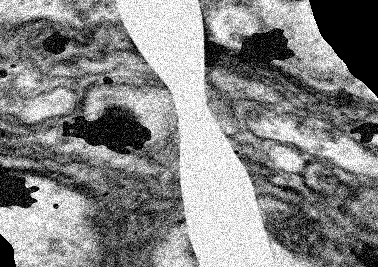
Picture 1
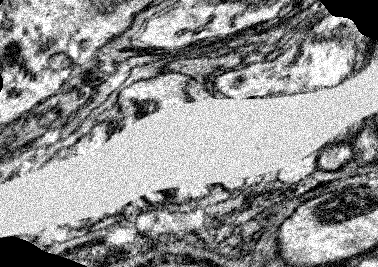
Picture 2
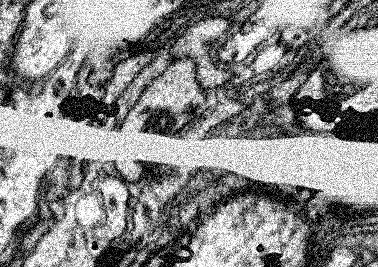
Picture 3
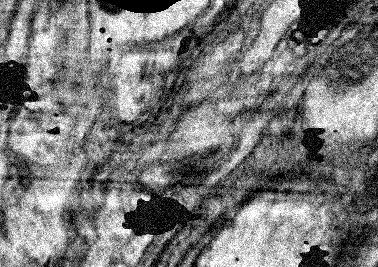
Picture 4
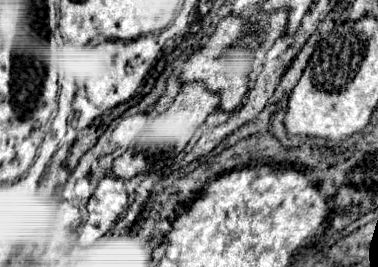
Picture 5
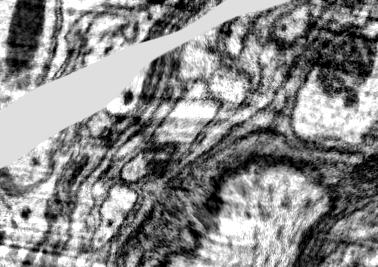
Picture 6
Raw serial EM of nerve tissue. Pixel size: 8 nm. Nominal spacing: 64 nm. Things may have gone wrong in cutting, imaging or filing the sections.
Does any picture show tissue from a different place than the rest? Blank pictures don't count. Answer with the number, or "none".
none

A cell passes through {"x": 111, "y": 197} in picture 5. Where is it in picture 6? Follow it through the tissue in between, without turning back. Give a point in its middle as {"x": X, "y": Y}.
{"x": 119, "y": 205}

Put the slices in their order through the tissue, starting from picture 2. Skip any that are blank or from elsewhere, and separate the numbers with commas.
2, 1, 3, 4, 6, 5

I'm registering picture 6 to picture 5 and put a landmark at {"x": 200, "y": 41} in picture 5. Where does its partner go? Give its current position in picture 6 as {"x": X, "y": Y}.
{"x": 198, "y": 11}

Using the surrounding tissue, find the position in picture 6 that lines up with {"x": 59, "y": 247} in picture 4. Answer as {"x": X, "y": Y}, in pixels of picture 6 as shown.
{"x": 35, "y": 235}

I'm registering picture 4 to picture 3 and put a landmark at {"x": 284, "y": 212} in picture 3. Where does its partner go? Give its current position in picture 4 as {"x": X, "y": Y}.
{"x": 309, "y": 206}

